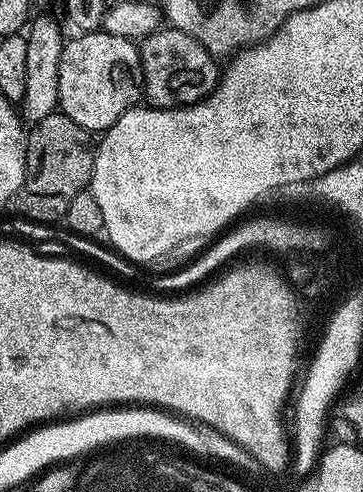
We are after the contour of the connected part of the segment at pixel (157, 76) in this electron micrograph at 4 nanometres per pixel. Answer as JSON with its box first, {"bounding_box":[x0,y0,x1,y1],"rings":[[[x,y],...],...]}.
{"bounding_box":[139,26,220,110],"rings":[[[169,26],[152,31],[139,45],[145,101],[156,110],[174,110],[204,101],[219,82],[220,66],[198,40]]]}

